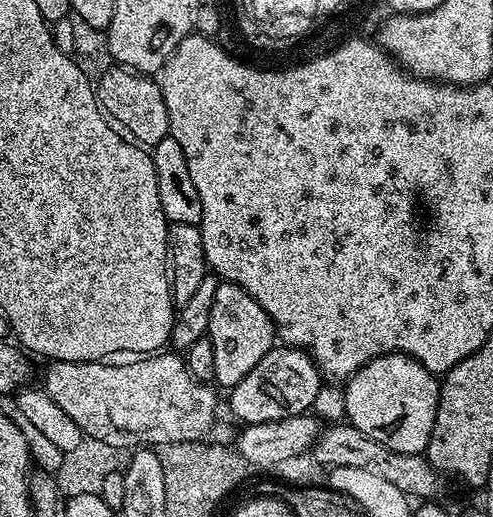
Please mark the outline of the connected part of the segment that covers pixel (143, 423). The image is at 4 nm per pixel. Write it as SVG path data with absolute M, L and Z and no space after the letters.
M150 353L145 357L134 357L129 361L131 363L118 363L122 361L95 361L93 363L73 363L72 361L54 361L49 364L50 368L46 371L46 383L44 390L48 393L48 397L52 397L52 401L56 401L56 405L60 405L60 409L64 409L64 413L68 413L68 417L72 417L72 421L76 421L76 425L89 438L100 441L104 445L121 449L121 447L130 447L129 449L146 449L151 445L165 445L168 443L197 443L206 441L211 438L210 430L214 427L214 422L218 419L218 395L210 383L201 383L196 377L192 377L192 373L186 367L185 358L178 353Z

